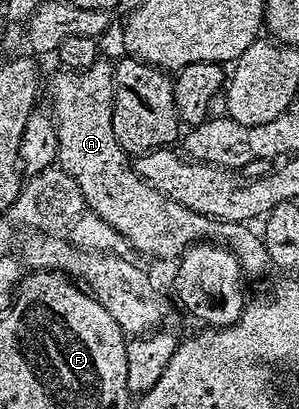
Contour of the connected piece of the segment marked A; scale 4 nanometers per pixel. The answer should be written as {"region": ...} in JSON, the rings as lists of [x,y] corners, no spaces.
{"region":[[[104,57],[97,58],[94,65],[85,71],[57,70],[57,75],[49,81],[52,90],[51,114],[58,124],[59,156],[58,165],[71,179],[75,179],[78,189],[82,189],[85,208],[91,214],[97,215],[109,228],[112,227],[133,247],[144,255],[157,255],[160,259],[175,260],[189,246],[190,241],[196,241],[200,234],[210,226],[209,220],[193,211],[184,211],[184,235],[172,236],[172,219],[168,216],[169,200],[159,191],[155,191],[149,183],[144,182],[136,174],[136,168],[130,162],[130,157],[118,145],[112,128],[112,72],[113,64],[107,63]]]}

